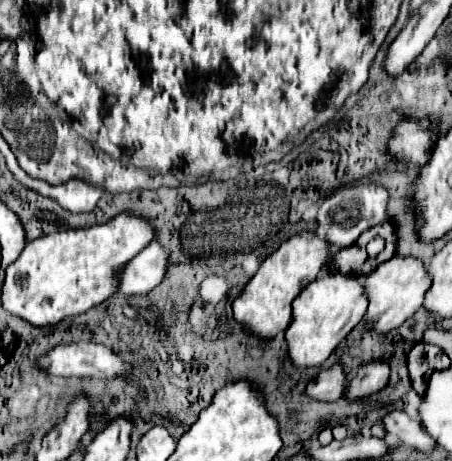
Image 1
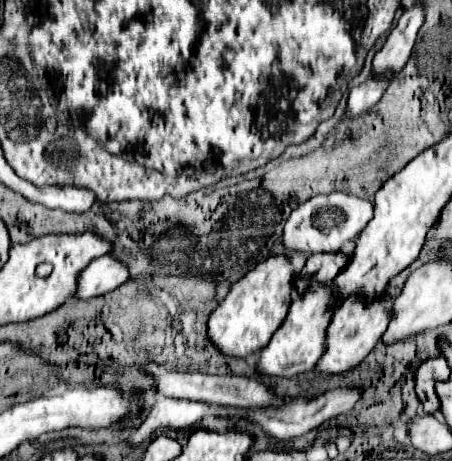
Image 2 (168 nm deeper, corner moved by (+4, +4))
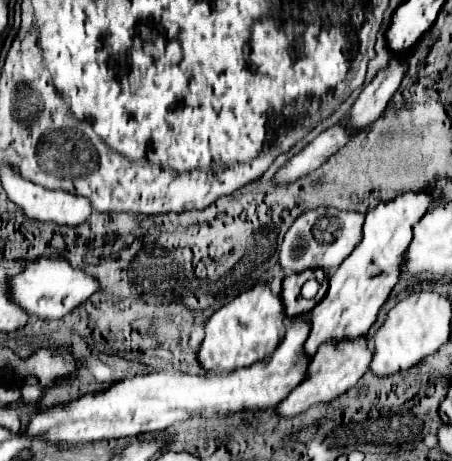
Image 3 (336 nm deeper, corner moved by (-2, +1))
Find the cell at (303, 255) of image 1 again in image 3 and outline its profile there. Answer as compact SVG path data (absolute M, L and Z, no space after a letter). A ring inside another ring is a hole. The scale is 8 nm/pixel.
M269 282L257 284L235 300L219 308L205 326L205 338L199 348L199 362L207 370L233 372L267 358L285 336L285 306Z

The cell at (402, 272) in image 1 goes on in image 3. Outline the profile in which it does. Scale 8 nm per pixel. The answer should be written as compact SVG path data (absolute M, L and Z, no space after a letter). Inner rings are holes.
M367 336L355 340L327 340L325 344L319 346L315 356L311 358L309 378L291 390L291 394L277 406L277 412L283 416L295 416L307 410L311 404L331 402L333 398L337 398L339 394L347 392L351 386L357 384L357 380L369 370L371 360L373 360L373 348L369 346Z

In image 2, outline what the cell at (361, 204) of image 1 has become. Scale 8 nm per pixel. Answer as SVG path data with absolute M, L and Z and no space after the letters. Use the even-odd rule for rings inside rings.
M345 193L315 195L309 201L295 207L293 213L289 215L283 231L283 247L303 253L337 253L365 229L371 217L373 217L371 201Z

